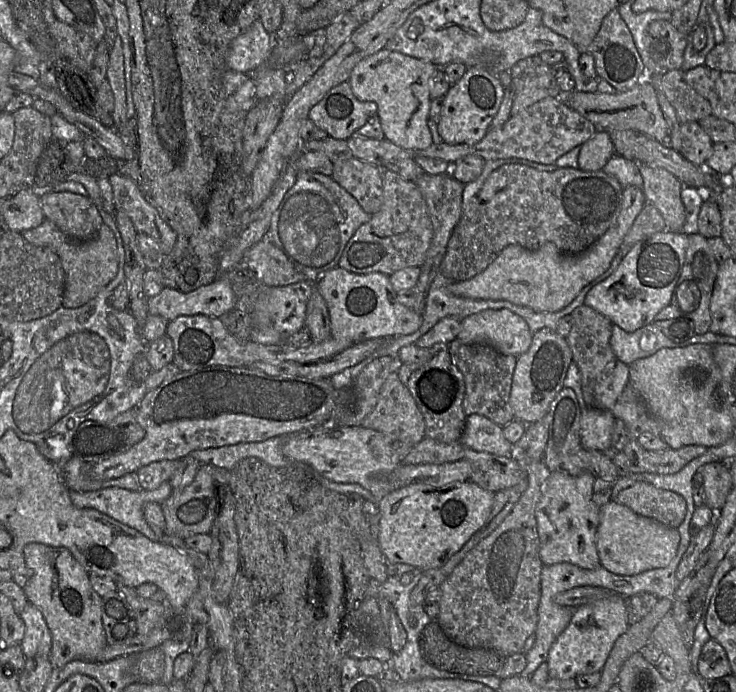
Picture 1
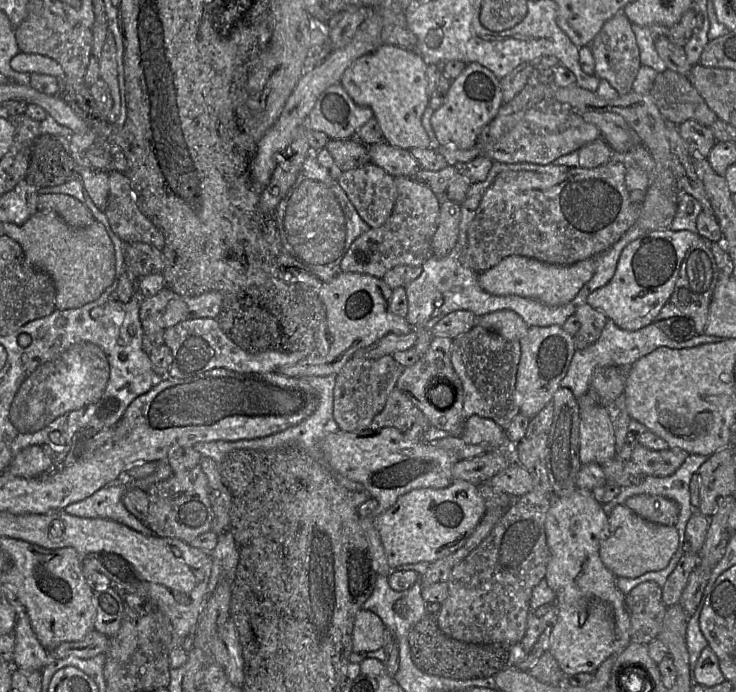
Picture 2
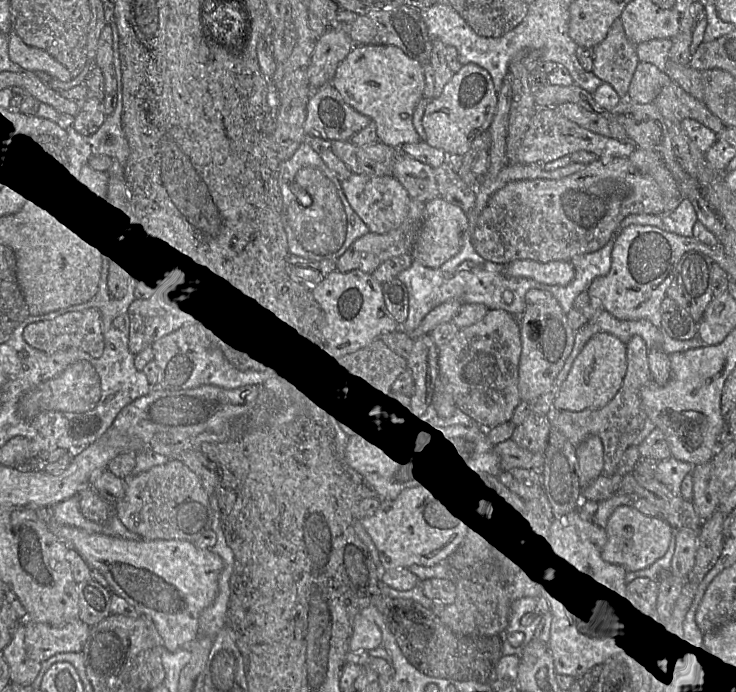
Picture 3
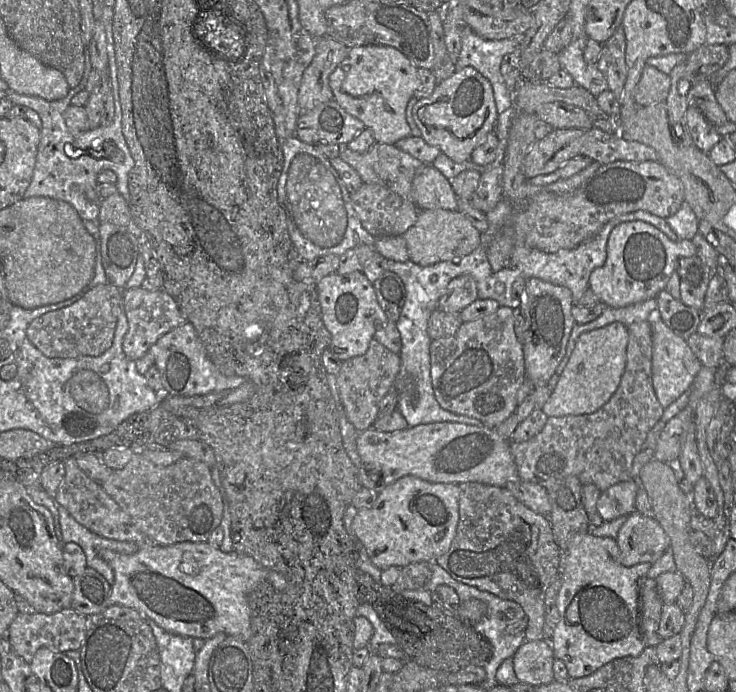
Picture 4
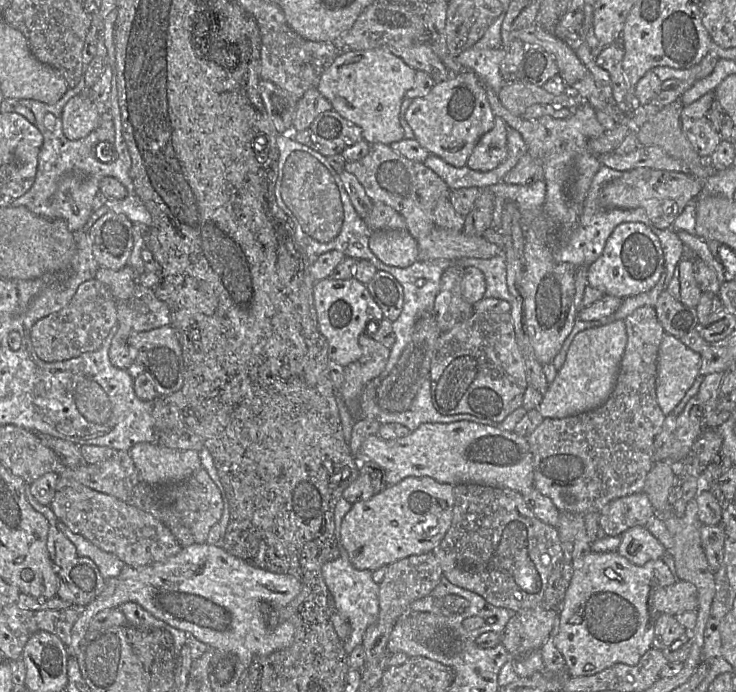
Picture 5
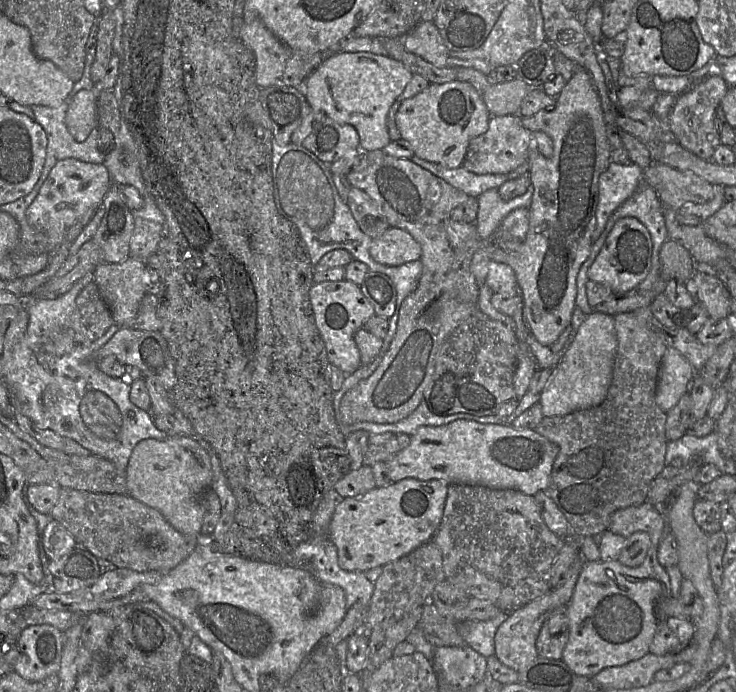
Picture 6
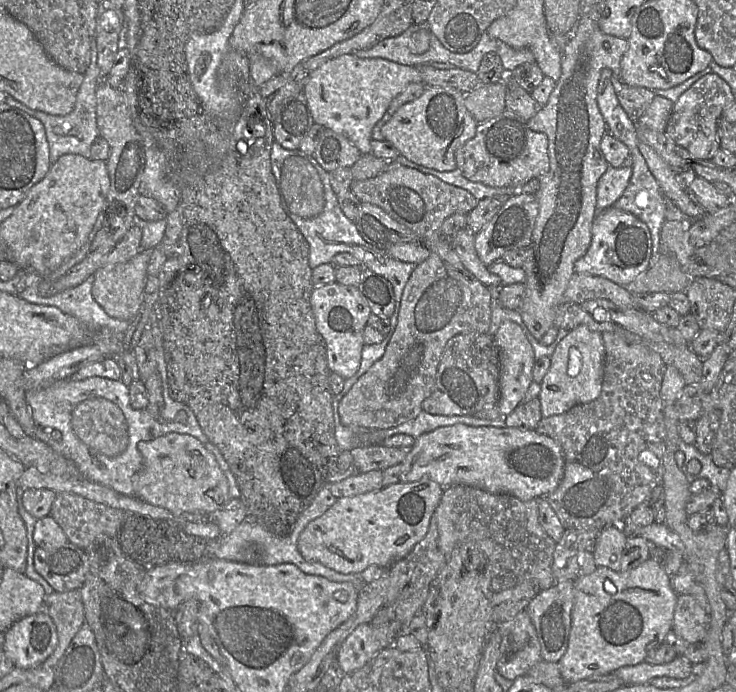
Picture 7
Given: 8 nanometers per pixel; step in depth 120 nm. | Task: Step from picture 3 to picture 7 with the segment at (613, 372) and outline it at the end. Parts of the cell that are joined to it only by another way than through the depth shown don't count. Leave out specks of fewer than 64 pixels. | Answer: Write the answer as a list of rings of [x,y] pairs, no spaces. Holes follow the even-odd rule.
[[[579,325],[556,346],[551,365],[541,384],[539,400],[542,418],[563,414],[578,404],[597,399],[602,391],[606,352],[602,333]]]

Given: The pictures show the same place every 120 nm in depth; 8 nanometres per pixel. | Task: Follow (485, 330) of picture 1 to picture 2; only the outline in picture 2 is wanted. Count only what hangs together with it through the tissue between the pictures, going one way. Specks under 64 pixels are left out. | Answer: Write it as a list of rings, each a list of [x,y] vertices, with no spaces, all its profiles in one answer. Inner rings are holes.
[[[507,309],[477,316],[476,326],[492,330],[509,341],[520,341],[529,328],[520,315]]]

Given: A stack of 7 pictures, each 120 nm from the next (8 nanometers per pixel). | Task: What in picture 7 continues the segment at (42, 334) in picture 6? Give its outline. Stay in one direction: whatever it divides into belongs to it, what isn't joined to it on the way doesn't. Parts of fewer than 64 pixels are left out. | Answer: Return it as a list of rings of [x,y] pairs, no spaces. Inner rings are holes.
[[[90,276],[82,284],[52,296],[41,296],[27,288],[18,297],[32,304],[56,307],[77,318],[91,332],[109,330],[123,334],[130,322],[112,318],[104,312],[92,296],[93,282],[94,277]],[[69,377],[45,388],[28,390],[25,397],[34,421],[41,427],[33,437],[74,462],[84,479],[127,496],[136,497],[132,477],[143,466],[143,458],[137,450],[140,441],[151,441],[174,432],[190,435],[202,444],[208,442],[186,404],[175,401],[169,394],[163,395],[163,409],[160,416],[154,418],[146,408],[136,410],[130,405],[129,389],[121,380],[91,377],[77,381]],[[49,429],[60,431],[61,440],[53,440]]]

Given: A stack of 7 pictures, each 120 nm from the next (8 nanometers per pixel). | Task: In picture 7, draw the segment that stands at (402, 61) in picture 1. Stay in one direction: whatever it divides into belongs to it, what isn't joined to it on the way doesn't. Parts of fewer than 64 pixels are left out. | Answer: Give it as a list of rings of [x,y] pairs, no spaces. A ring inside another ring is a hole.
[[[341,55],[323,63],[310,73],[302,94],[313,122],[346,136],[361,152],[371,154],[372,130],[383,117],[390,102],[409,83],[422,83],[419,69],[382,58]]]

